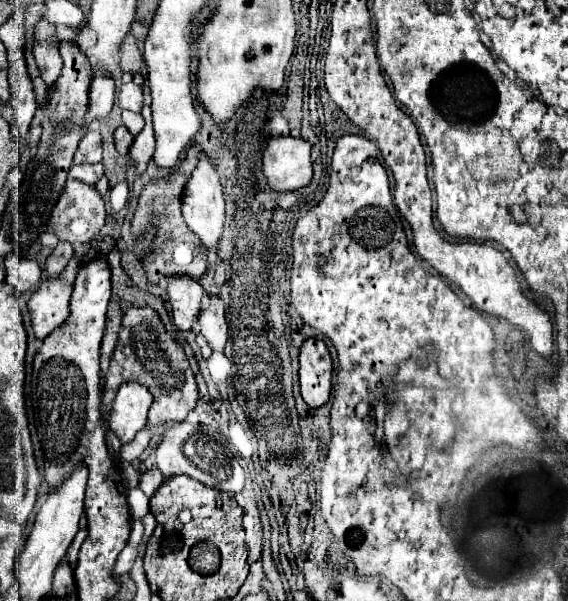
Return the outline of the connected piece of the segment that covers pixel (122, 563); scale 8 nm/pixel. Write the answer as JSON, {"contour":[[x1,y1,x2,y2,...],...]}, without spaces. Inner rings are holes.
{"contour":[[127,545,119,554,115,564,115,575,118,577,131,570,136,559,136,548]]}

